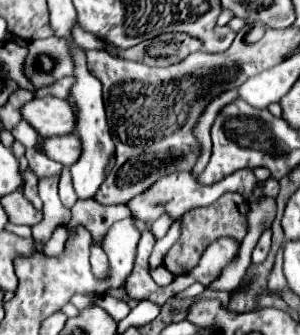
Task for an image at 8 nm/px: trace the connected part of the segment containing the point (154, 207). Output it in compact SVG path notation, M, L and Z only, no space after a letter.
M237 170L237 174L231 174L227 178L223 178L221 182L213 184L213 186L201 186L191 174L185 172L177 172L177 174L165 174L165 178L161 178L161 182L155 182L153 186L149 186L149 190L145 190L145 194L137 194L133 200L127 202L127 206L131 208L133 216L137 220L143 220L147 224L151 224L153 220L157 220L163 212L171 214L173 220L177 220L183 212L197 208L197 206L211 206L221 194L225 192L237 192L243 198L249 198L251 192L255 190L255 180L249 180L249 170Z

